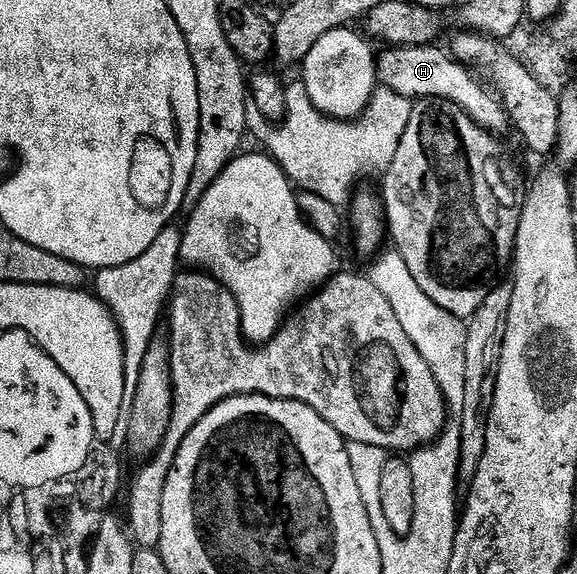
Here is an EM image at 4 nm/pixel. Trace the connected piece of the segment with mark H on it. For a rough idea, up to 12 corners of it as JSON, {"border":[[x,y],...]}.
{"border":[[433,43],[385,48],[379,82],[451,101],[489,133],[510,125],[469,66]]}

